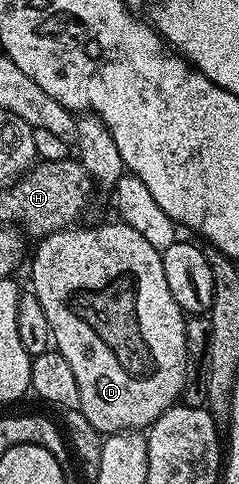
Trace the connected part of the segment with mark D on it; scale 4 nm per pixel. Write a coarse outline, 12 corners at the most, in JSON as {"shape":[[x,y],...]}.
{"shape":[[135,228],[56,230],[31,292],[102,436],[190,377],[187,315]]}

